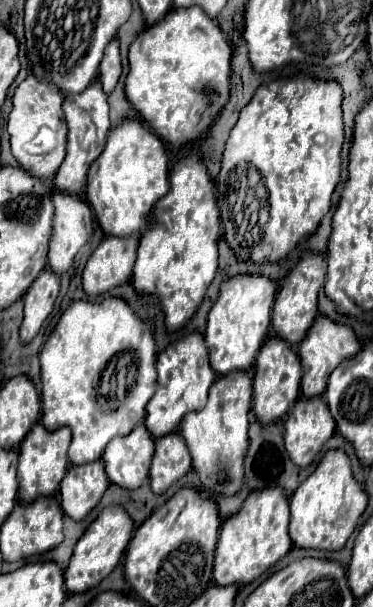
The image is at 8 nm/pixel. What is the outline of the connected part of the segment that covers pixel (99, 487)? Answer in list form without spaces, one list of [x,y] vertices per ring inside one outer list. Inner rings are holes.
[[[101,461],[71,465],[61,481],[61,507],[65,515],[81,521],[103,497],[109,479]]]

